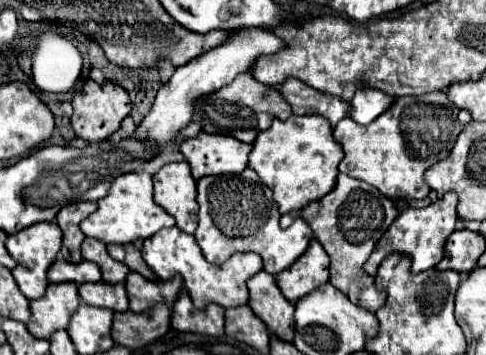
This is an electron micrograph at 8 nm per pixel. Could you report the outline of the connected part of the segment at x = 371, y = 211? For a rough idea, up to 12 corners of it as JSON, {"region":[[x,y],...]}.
{"region":[[339,173],[333,191],[297,213],[331,259],[329,283],[375,313],[365,275],[399,213],[369,183]]}

